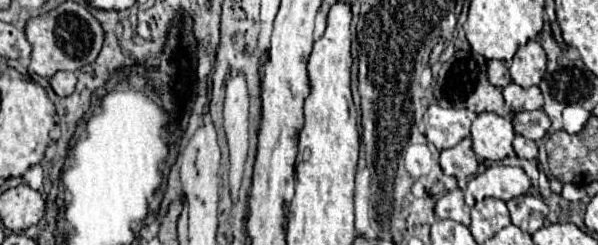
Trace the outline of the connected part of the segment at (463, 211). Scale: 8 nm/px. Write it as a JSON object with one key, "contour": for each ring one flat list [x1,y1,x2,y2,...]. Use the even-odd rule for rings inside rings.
{"contour":[[460,188,449,190,445,196,441,196,435,204,435,216,437,218,451,218,455,222,461,222,465,226,471,224,469,220,469,206,463,200,463,192]]}

